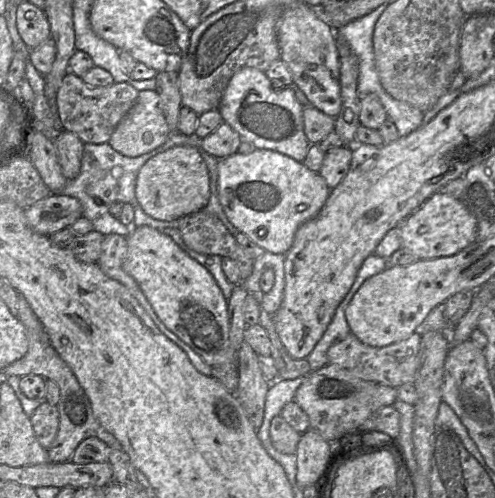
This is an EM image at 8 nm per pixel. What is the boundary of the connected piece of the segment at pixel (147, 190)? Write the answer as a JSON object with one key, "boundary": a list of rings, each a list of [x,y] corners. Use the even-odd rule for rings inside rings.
{"boundary":[[[175,146],[151,157],[139,170],[135,196],[150,217],[171,221],[203,209],[210,198],[210,175],[198,148]]]}

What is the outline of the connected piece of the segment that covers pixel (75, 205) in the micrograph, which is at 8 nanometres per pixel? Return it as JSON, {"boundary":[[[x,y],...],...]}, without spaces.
{"boundary":[[[50,194],[48,197],[24,209],[29,227],[36,233],[50,236],[70,227],[82,217],[83,209],[78,199],[64,194]]]}

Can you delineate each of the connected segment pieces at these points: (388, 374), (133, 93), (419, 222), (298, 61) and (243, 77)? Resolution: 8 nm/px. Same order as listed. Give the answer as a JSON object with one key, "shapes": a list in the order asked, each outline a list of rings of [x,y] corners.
{"shapes":[[[[414,332],[409,338],[384,347],[374,347],[360,341],[353,333],[334,343],[327,352],[328,363],[350,370],[365,380],[398,388],[414,383],[418,369],[418,352],[422,334]]],[[[68,71],[57,93],[58,123],[60,128],[74,133],[85,144],[108,143],[113,131],[132,108],[139,91],[128,83],[90,87]]],[[[443,191],[433,194],[401,224],[401,247],[411,251],[417,259],[452,256],[475,241],[477,241],[475,217],[460,199]]],[[[301,4],[282,17],[277,39],[280,60],[287,65],[292,74],[291,86],[299,88],[315,108],[335,118],[342,106],[336,32],[321,18],[316,9]]],[[[243,68],[240,71],[238,71],[236,74],[234,74],[234,76],[230,79],[228,85],[225,88],[225,91],[221,98],[220,105],[218,107],[218,111],[220,112],[224,123],[227,123],[234,130],[236,130],[240,134],[242,140],[250,141],[251,143],[253,143],[255,145],[255,147],[257,149],[274,150],[274,151],[280,152],[282,154],[285,154],[299,162],[304,161],[304,159],[307,155],[308,148],[311,145],[311,143],[307,139],[305,132],[304,132],[303,110],[304,110],[304,107],[298,101],[296,94],[295,94],[295,90],[293,87],[288,87],[283,90],[273,89],[272,80],[269,79],[263,71],[257,70],[255,68]]]]}

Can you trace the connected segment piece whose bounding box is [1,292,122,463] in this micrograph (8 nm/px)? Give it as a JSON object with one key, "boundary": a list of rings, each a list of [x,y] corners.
{"boundary":[[[18,293],[18,319],[25,328],[28,339],[28,350],[26,354],[6,366],[1,371],[7,376],[25,376],[29,374],[40,375],[45,380],[53,380],[60,389],[60,399],[57,404],[59,411],[59,428],[55,440],[47,448],[49,461],[52,463],[63,463],[71,460],[77,446],[86,438],[97,437],[105,441],[110,448],[122,450],[119,441],[109,433],[96,419],[93,414],[91,401],[79,384],[76,376],[67,363],[59,356],[52,346],[49,336],[41,321],[35,315],[25,297]]]}

